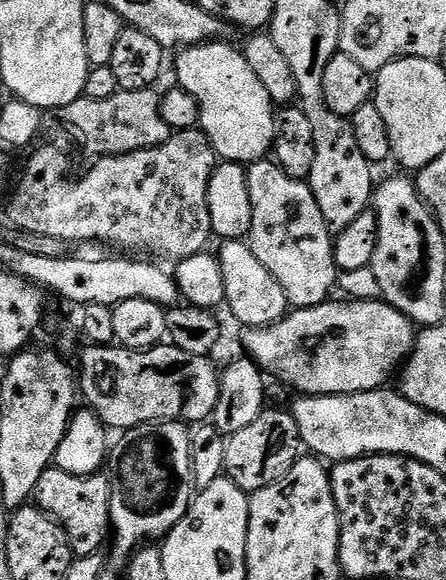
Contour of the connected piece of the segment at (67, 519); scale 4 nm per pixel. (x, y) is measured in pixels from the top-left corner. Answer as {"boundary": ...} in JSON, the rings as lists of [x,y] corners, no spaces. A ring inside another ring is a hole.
{"boundary":[[[48,468],[37,480],[37,488],[33,495],[34,505],[50,514],[58,522],[60,528],[71,545],[75,558],[84,558],[90,554],[100,553],[104,548],[103,541],[111,530],[111,484],[106,473],[77,476],[58,468]]]}

